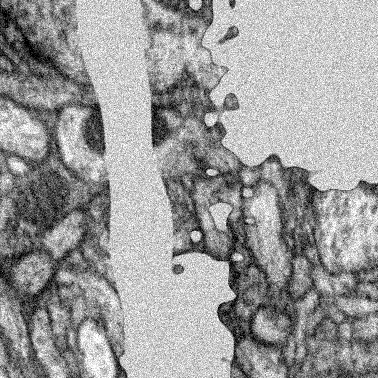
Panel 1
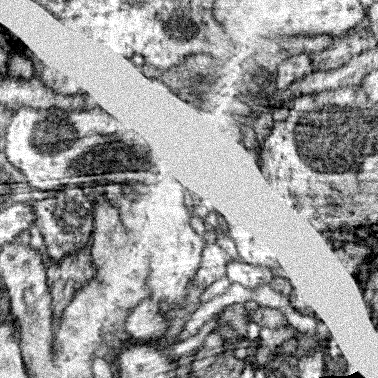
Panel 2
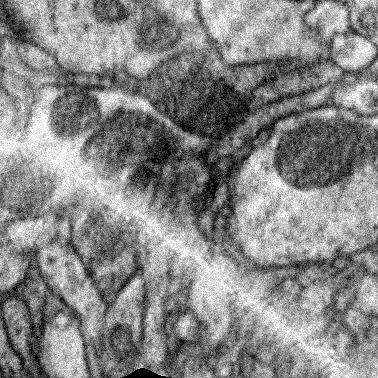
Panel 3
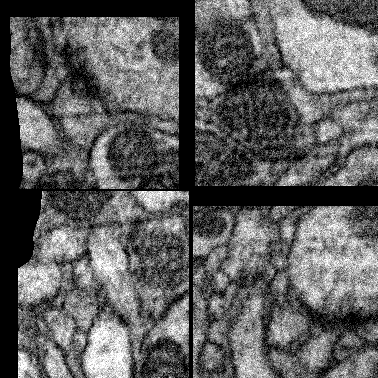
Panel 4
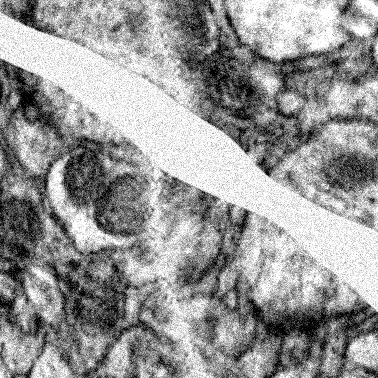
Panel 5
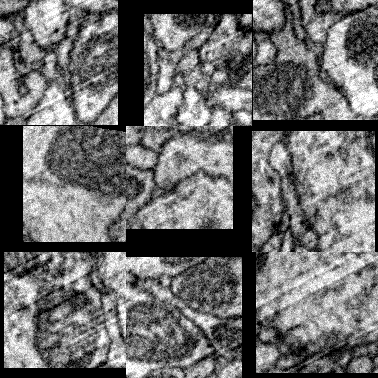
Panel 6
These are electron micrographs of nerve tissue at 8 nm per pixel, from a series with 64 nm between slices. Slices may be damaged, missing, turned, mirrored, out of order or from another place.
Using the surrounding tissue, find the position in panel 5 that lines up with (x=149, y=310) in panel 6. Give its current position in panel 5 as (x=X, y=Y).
(x=132, y=181)

